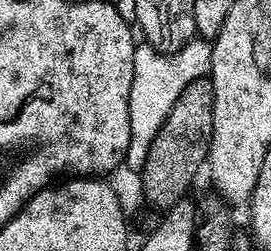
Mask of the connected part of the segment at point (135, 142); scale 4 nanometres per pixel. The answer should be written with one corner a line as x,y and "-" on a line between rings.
194,39
188,41
181,49
162,51
154,49
148,43
138,44
135,48
135,71
131,79
131,99
129,114
131,115
131,143
127,143
125,165
139,171
147,159
147,151
151,147
151,139
163,127
163,119
175,107
175,99
183,95
183,87
195,79
206,76
213,64
213,46
208,40

